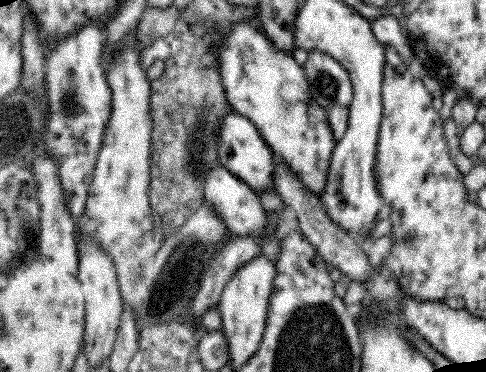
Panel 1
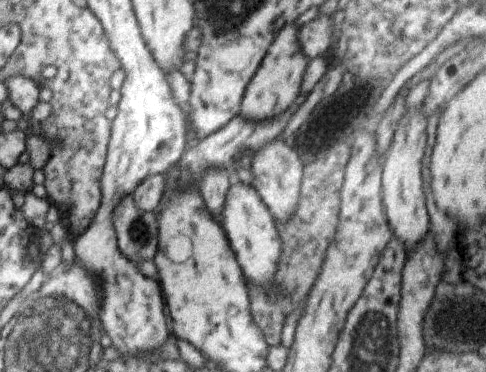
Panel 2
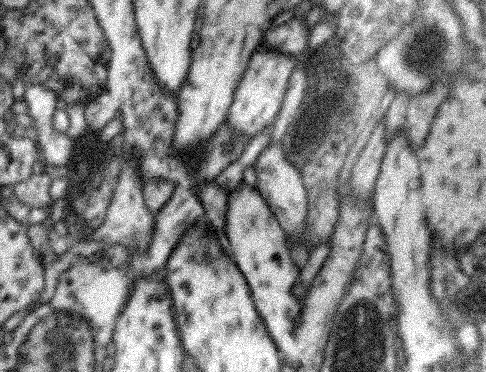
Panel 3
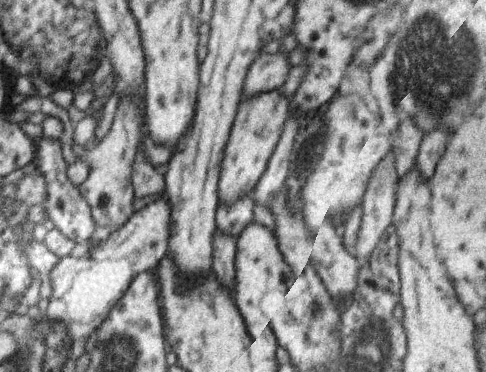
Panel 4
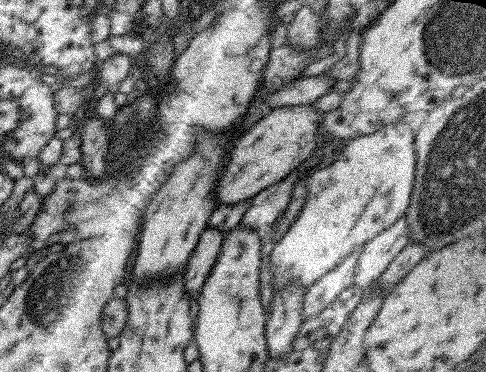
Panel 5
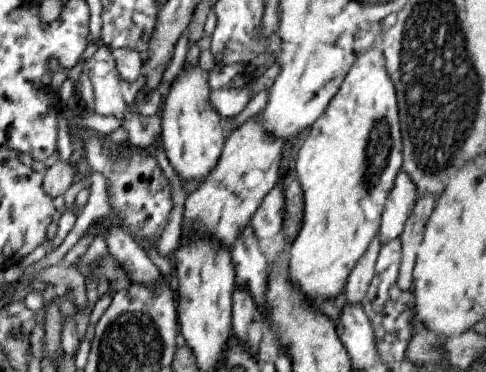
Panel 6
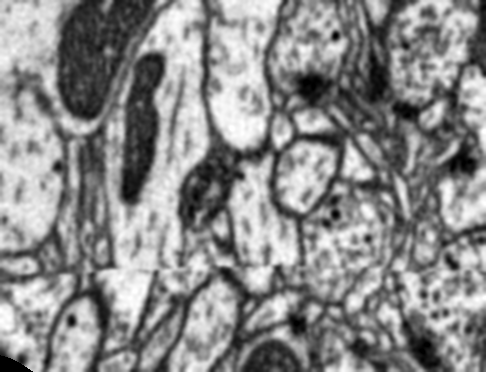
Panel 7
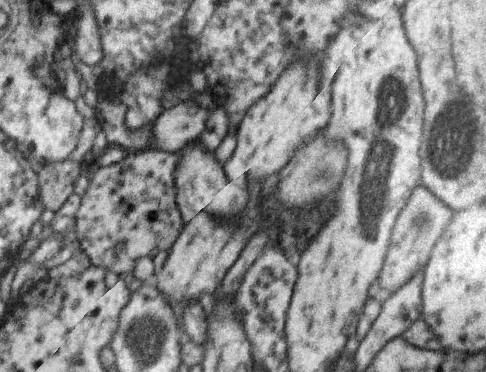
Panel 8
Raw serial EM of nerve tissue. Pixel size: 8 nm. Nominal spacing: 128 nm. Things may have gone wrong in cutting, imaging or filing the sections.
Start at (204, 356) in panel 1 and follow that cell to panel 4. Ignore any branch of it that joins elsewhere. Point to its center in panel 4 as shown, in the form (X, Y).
(269, 72)

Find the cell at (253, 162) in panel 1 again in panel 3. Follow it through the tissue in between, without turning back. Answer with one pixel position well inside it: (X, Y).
(260, 248)

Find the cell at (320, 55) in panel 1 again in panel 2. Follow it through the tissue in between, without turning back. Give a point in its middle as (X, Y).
(135, 231)

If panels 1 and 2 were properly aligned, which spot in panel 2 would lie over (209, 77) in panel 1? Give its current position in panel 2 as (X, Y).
(246, 288)

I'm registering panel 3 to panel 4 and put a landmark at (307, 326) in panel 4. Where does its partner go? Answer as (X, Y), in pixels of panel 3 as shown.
(293, 323)

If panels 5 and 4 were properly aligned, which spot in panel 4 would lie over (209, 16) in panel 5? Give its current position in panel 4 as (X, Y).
(130, 51)

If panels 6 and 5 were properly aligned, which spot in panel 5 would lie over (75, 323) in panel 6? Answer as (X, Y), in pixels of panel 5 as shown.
(29, 242)

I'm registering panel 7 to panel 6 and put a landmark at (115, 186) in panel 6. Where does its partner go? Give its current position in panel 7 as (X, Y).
(372, 234)

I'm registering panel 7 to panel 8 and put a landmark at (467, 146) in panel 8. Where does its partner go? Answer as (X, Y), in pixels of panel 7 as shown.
(66, 74)

